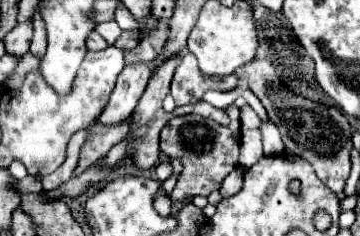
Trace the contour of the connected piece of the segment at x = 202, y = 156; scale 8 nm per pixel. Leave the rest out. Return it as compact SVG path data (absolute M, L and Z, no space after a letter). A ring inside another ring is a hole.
M229 106L227 108L231 116L231 126L215 124L213 120L201 120L197 116L183 116L173 118L161 132L161 152L169 158L177 158L183 164L183 172L177 180L177 186L169 194L171 202L183 202L193 196L207 196L209 192L217 190L223 178L237 168L239 158L239 108ZM189 122L201 122L201 124L189 124Z

